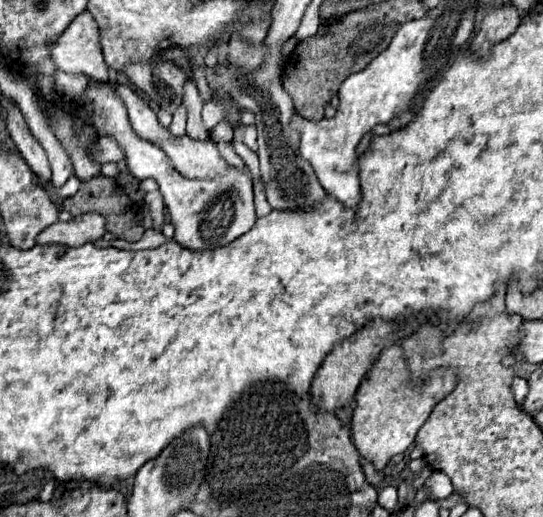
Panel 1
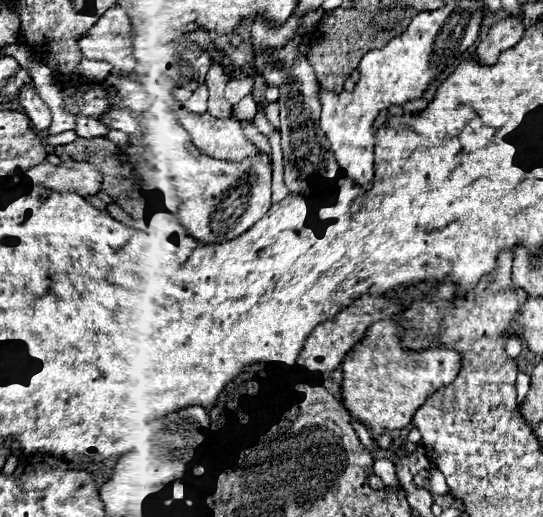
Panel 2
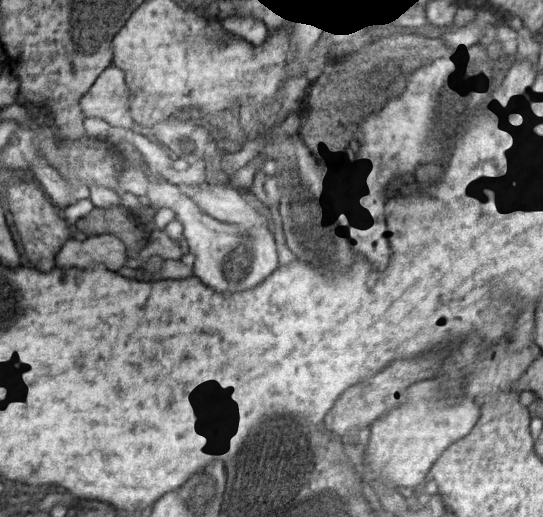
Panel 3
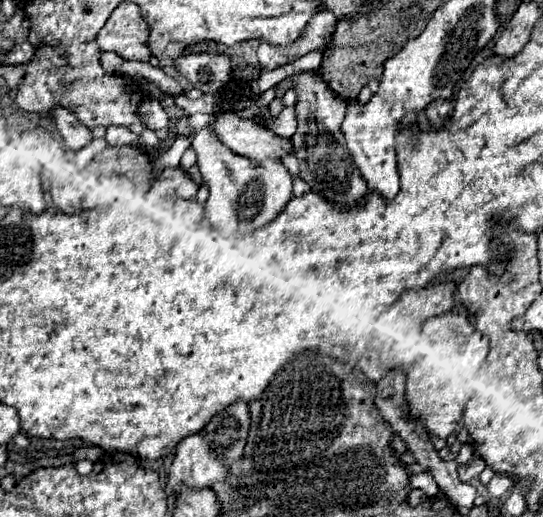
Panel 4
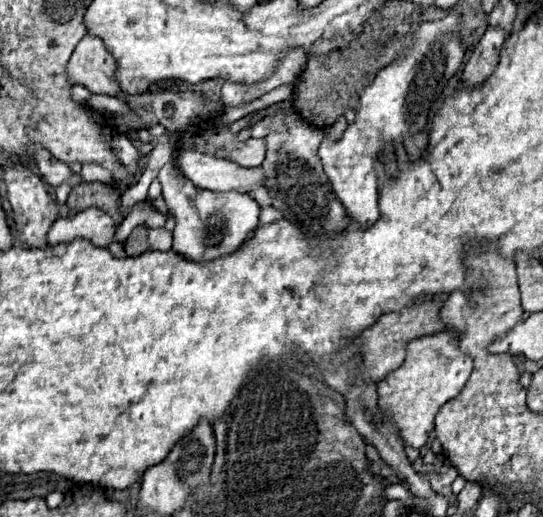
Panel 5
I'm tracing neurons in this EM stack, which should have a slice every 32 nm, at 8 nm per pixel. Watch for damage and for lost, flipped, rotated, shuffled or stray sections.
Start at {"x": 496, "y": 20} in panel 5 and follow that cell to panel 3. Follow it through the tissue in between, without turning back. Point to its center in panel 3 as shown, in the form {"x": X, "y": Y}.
{"x": 528, "y": 50}

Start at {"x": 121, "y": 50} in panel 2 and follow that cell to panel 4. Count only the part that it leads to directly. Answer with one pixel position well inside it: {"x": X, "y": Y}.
{"x": 126, "y": 33}

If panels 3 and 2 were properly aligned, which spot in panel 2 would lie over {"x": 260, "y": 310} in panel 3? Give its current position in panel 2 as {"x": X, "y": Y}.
{"x": 239, "y": 262}

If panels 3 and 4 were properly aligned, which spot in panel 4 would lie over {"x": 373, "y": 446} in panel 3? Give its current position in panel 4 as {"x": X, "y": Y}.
{"x": 408, "y": 397}

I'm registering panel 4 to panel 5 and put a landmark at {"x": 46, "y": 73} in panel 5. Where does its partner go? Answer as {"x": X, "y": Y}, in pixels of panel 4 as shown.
{"x": 79, "y": 40}

